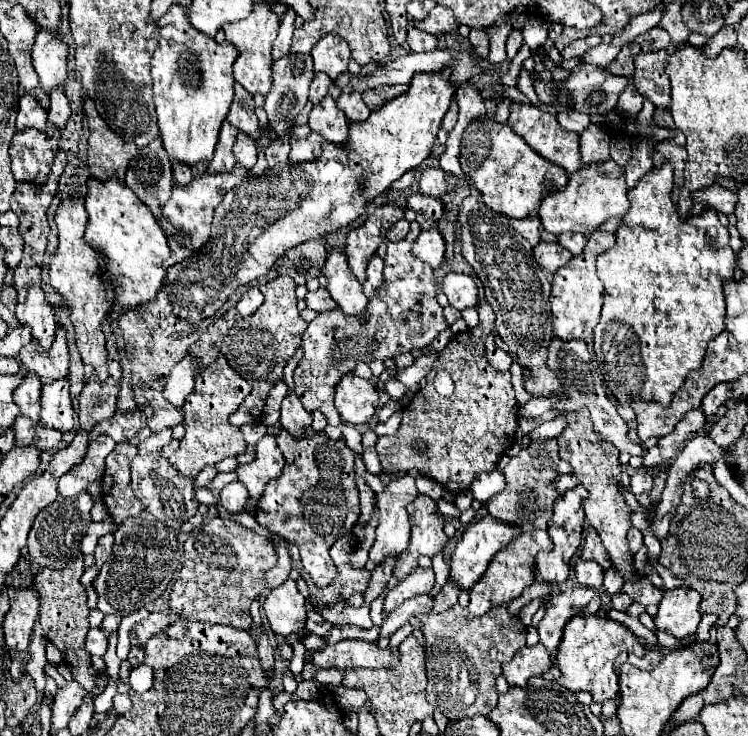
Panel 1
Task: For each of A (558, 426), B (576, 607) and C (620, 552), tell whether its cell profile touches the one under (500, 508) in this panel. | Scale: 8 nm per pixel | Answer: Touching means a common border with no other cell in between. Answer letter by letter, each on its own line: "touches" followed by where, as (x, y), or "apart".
A: touches (538, 440)
B: apart
C: touches (558, 451)

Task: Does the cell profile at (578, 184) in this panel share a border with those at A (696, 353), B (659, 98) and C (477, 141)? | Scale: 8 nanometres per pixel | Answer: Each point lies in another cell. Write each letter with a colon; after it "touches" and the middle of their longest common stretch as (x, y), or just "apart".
A: touches (629, 207)
B: apart
C: touches (551, 191)

